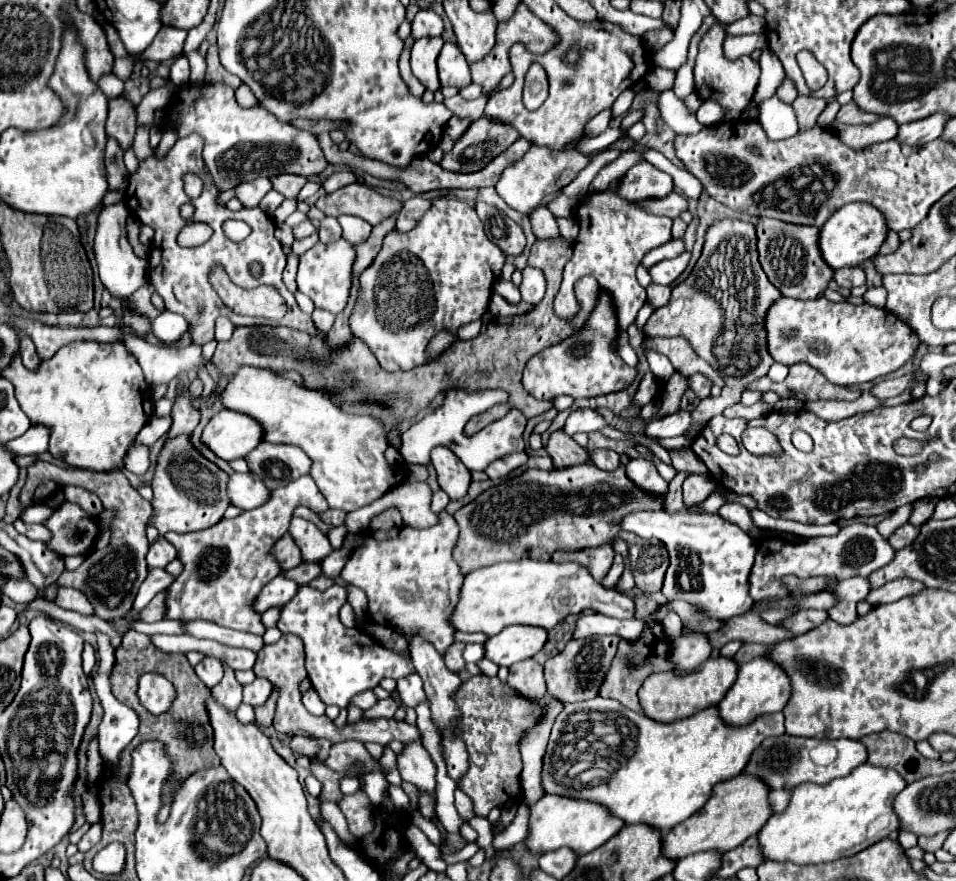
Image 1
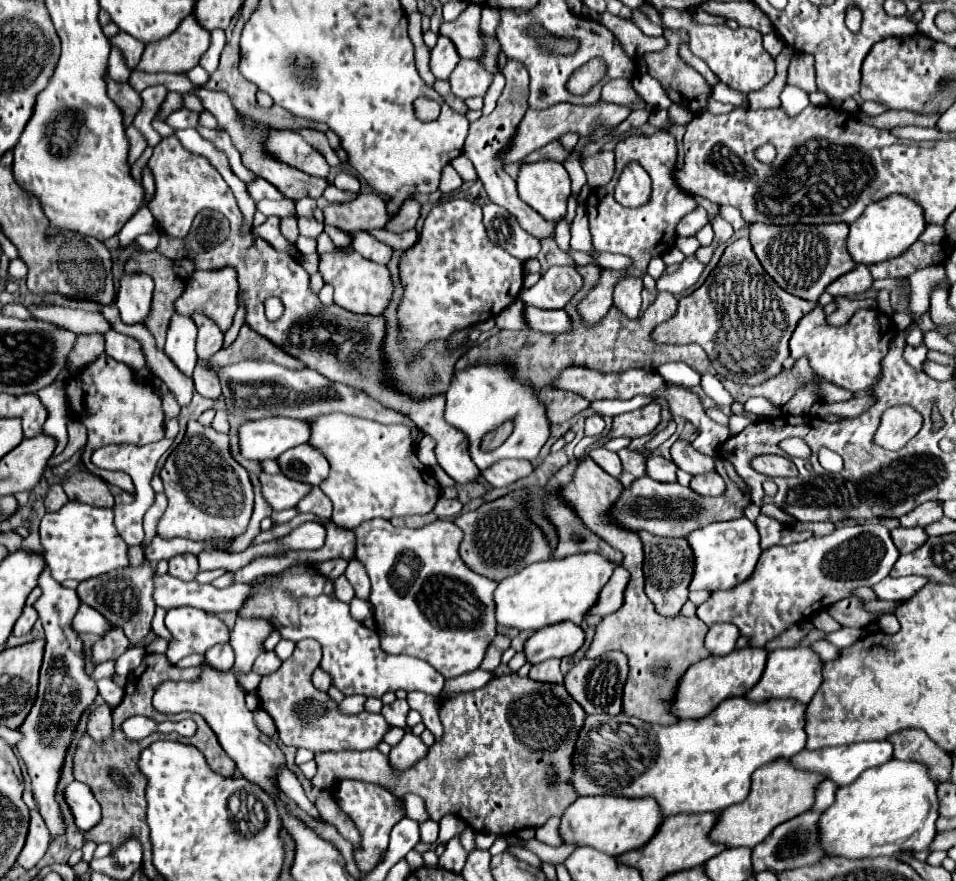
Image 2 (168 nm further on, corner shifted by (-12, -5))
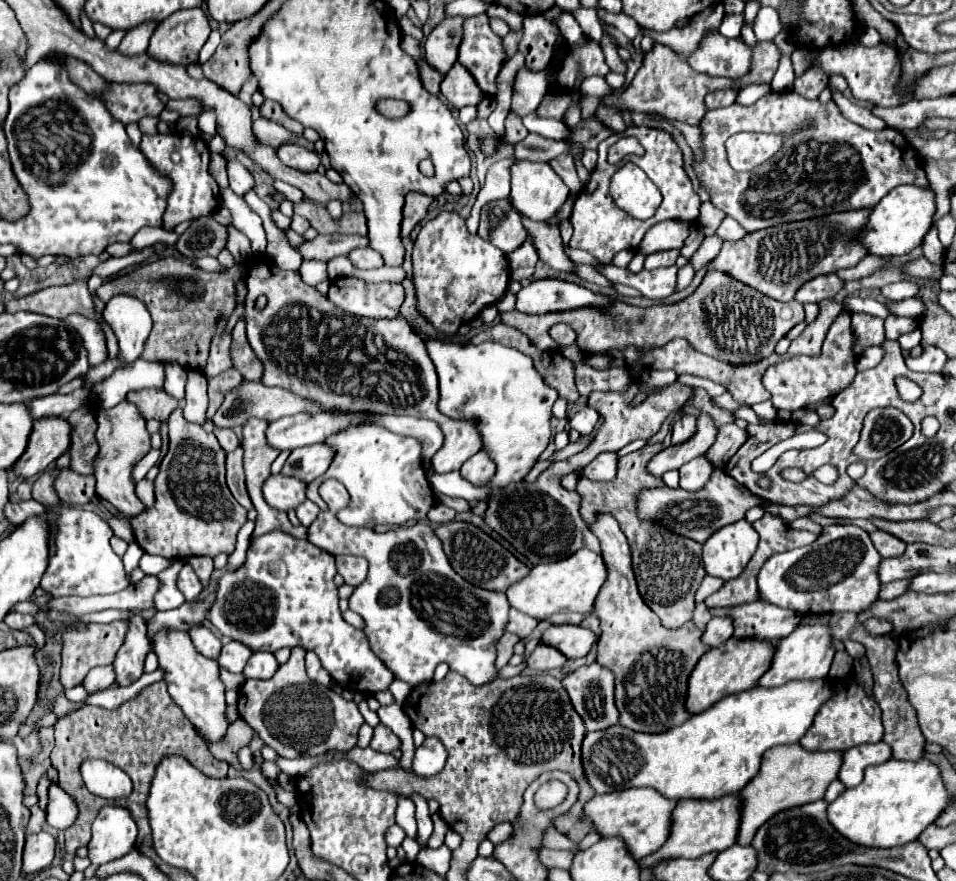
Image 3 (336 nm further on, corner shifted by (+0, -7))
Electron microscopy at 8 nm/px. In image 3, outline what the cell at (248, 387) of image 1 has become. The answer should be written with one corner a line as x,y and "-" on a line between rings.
364,424
350,426
326,438
326,444
332,446
334,458
330,468
306,488
306,498
318,504
322,510
328,510
326,502
318,494
318,488
324,480
334,478
342,482
350,494
350,504
336,512
336,518
346,526
366,526
374,528
376,524
402,526
408,520
424,520
432,504
436,502
430,482
426,480
424,468
420,464
420,442
408,436
392,434
380,426

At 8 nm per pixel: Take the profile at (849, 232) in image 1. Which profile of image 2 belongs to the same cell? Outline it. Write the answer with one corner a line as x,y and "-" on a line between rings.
892,194
876,204
870,204
864,214
850,224
848,234
848,252
858,264
876,264
884,262
888,258
896,258
902,252
906,252
924,232
924,210
914,200
908,200
908,196

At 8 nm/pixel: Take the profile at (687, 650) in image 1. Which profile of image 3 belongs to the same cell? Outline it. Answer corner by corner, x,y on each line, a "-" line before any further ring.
712,618
706,624
706,630
702,632
702,642
710,648
716,648
720,644
724,644
730,636
732,636
734,628
732,628
732,620
730,618

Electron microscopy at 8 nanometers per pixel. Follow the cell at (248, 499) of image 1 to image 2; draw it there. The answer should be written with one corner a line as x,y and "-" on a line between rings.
262,472
260,482
262,482
262,494
272,510
296,508
296,504
312,490
310,484
290,480
284,474
272,476
272,474

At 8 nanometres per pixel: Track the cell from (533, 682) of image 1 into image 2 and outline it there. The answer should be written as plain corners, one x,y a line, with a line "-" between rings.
550,658
550,660
544,660
540,664
534,664
530,670
530,678
540,680
540,682
562,682
564,678
560,674
560,660

